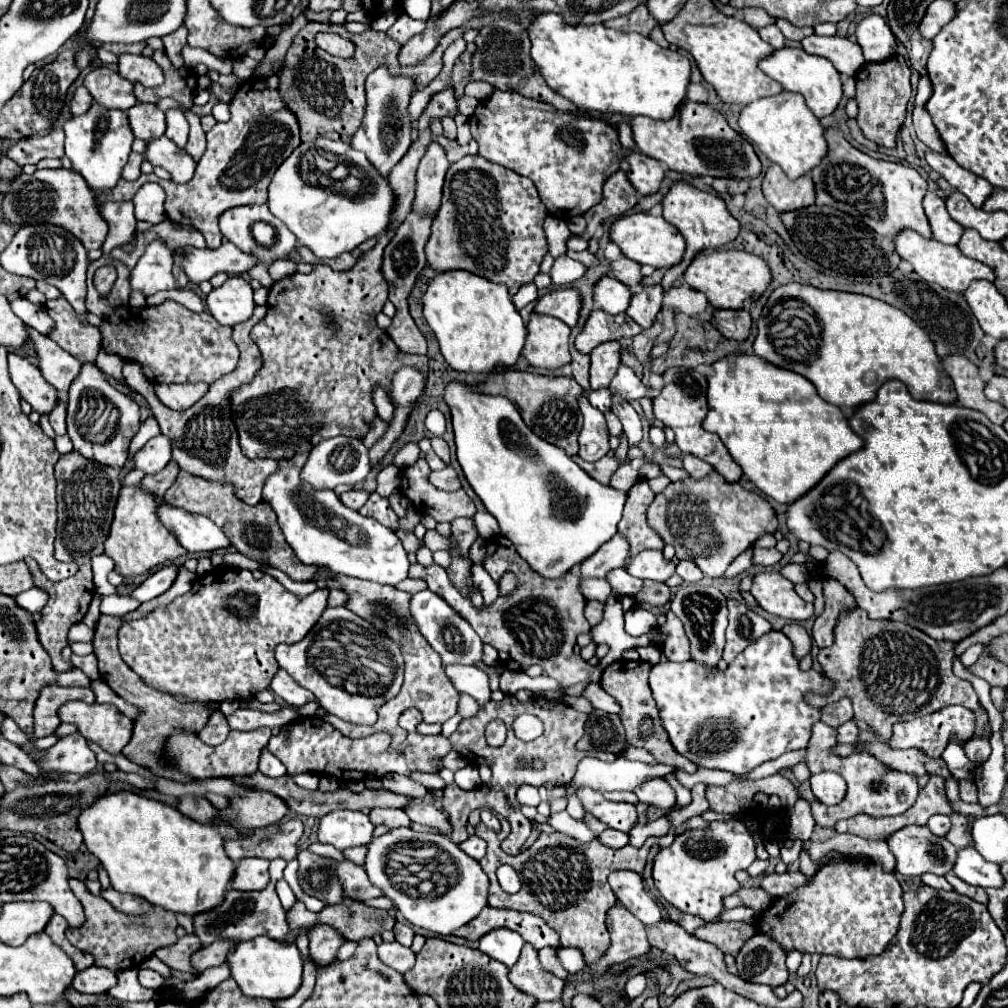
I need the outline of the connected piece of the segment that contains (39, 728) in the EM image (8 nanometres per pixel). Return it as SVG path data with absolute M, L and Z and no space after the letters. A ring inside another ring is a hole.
M59 685L45 687L35 705L33 737L53 735L53 731L61 723L57 717L57 709L69 699L85 699L85 703L95 703L95 695L89 687L59 687Z

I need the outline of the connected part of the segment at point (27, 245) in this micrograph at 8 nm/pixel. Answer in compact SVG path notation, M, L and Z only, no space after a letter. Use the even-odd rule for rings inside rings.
M35 225L35 227L21 227L13 241L9 243L9 247L3 251L1 255L1 265L15 275L25 275L25 277L33 277L33 279L43 279L49 285L55 285L65 299L73 305L79 321L83 325L89 325L87 321L87 307L85 307L85 293L87 293L87 285L85 285L85 273L87 273L87 249L81 245L79 239L71 237L65 229L55 227L55 225Z

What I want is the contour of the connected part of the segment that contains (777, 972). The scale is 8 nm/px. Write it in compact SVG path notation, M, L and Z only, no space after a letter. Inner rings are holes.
M757 933L745 941L737 953L739 977L751 983L765 983L769 987L779 987L787 983L789 969L785 965L785 949L769 939L765 933Z

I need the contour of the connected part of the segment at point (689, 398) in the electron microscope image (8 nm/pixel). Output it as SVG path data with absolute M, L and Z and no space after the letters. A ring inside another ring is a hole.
M683 367L667 369L661 377L663 377L665 385L663 385L661 393L653 399L653 413L663 425L667 425L675 431L675 443L679 445L679 449L683 453L691 453L691 455L701 457L703 461L711 463L713 467L717 467L717 471L727 481L739 481L743 471L733 461L727 447L721 443L721 439L715 433L705 431L701 427L701 421L707 415L707 379L701 373L697 373L695 369L683 369Z

